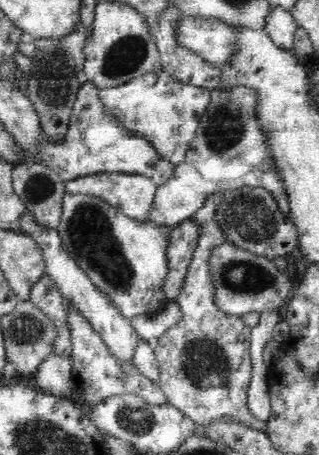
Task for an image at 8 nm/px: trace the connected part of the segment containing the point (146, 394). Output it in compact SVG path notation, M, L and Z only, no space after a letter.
M69 308L69 325L71 325L71 338L73 341L73 373L76 374L76 383L79 385L77 400L83 400L89 408L99 406L108 398L124 394L137 394L145 401L154 405L166 402L166 396L159 385L144 376L132 359L120 359L105 343L104 338L76 312Z

